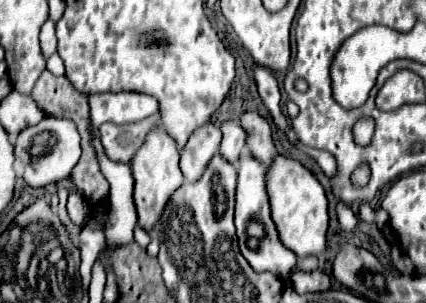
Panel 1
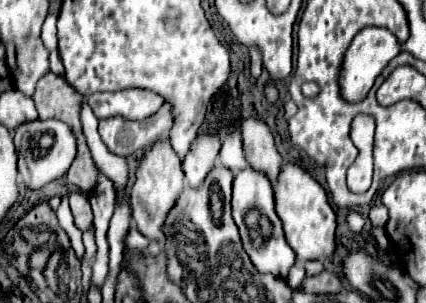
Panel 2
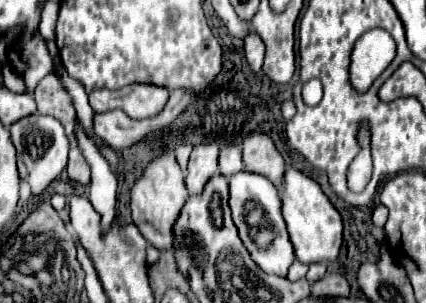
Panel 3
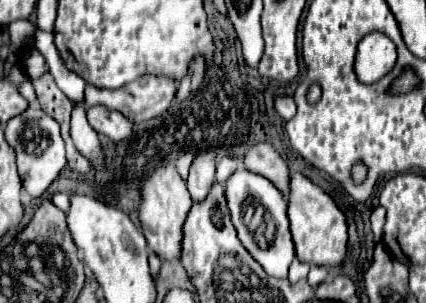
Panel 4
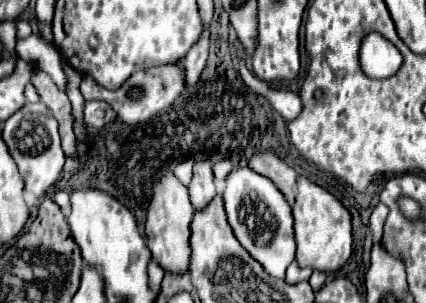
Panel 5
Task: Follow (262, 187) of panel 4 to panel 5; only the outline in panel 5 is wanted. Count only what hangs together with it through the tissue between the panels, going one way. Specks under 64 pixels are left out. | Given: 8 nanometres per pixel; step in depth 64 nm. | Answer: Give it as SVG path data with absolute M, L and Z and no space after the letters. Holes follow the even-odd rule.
M236 168L226 178L226 188L222 194L228 224L234 230L238 242L256 258L264 270L274 278L284 278L288 264L294 260L294 220L290 204L284 200L282 192L252 168ZM258 206L264 206L264 212L258 212Z

